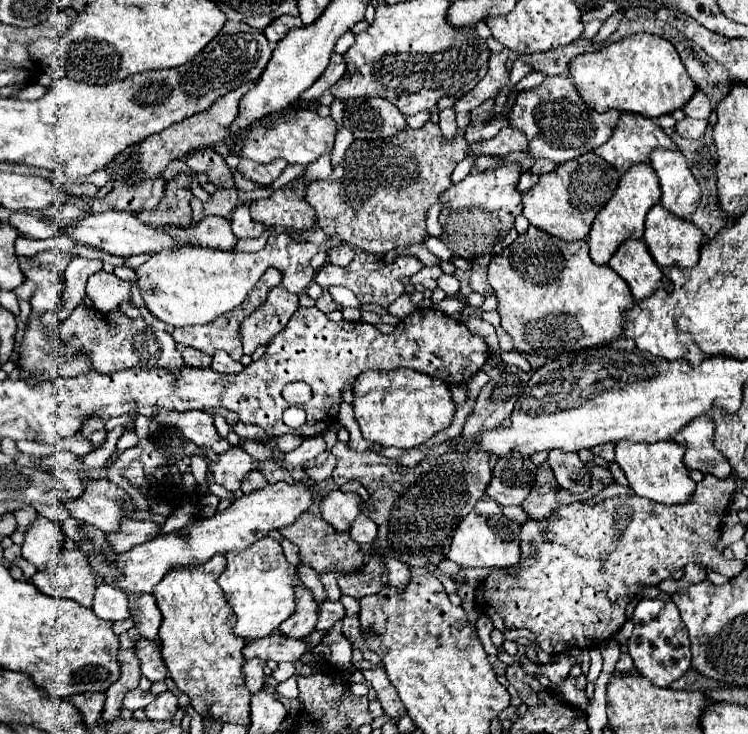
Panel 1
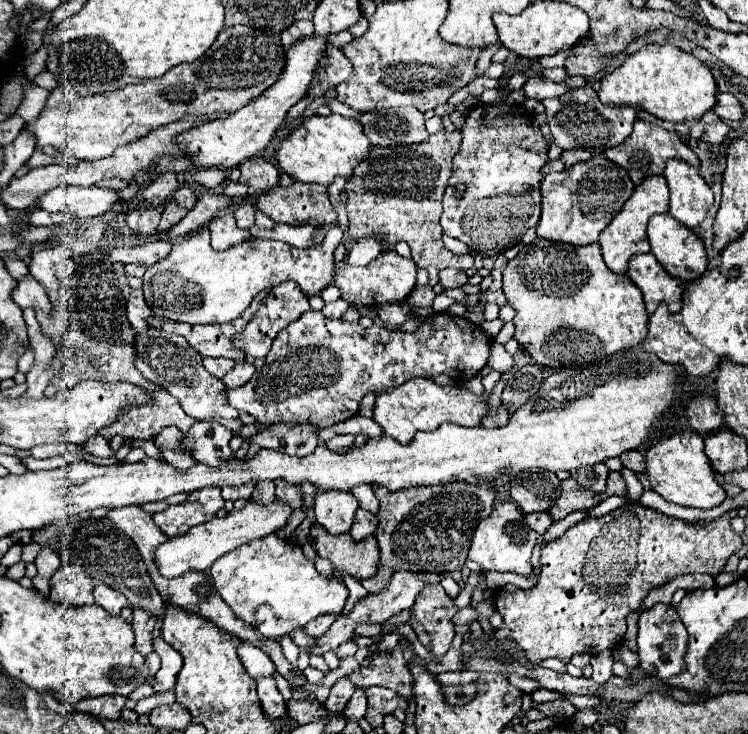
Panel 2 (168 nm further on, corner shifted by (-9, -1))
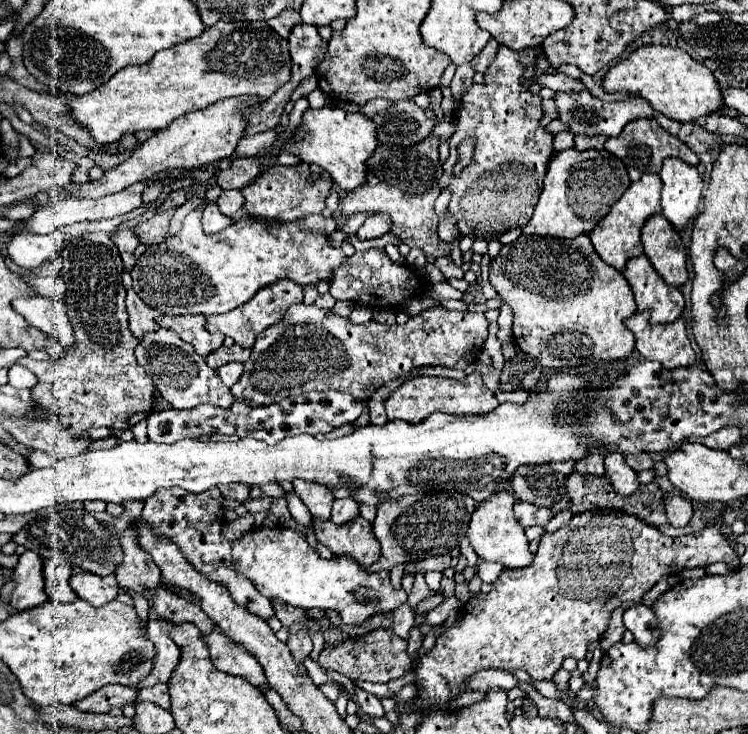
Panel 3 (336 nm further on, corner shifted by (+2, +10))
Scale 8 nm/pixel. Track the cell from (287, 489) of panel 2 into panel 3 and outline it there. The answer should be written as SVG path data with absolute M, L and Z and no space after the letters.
M246 499L244 501L244 507L250 511L250 513L260 513L260 511L268 511L270 509L270 503L272 499Z

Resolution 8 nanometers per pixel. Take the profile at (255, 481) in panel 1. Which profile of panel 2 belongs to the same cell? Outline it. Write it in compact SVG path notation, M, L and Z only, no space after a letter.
M265 480L263 484L257 484L255 490L253 490L253 496L251 500L255 500L257 504L271 504L275 502L275 484Z

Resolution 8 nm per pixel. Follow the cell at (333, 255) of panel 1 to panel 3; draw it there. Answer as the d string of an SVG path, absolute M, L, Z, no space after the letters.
M376 213L370 215L362 227L356 231L358 239L374 239L374 237L382 237L384 233L390 231L390 217L384 213Z

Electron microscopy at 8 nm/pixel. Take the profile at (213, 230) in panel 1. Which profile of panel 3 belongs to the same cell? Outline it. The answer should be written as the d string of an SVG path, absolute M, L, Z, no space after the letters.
M206 203L204 205L204 217L202 217L204 233L212 235L212 233L218 233L218 231L222 231L224 227L230 227L230 225L232 225L232 219L224 217L216 203Z

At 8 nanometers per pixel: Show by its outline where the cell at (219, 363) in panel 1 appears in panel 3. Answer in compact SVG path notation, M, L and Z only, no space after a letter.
M228 363L228 365L222 365L220 369L216 369L216 373L220 375L220 379L232 387L238 379L240 379L240 373L242 373L242 363Z

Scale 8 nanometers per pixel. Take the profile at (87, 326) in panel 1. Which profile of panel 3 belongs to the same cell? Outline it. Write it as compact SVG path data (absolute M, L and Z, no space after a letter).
M160 327L152 333L144 333L144 337L136 347L136 359L138 359L138 365L142 365L146 373L152 377L160 395L174 409L192 409L202 403L230 409L234 401L230 395L230 389L220 381L218 373L204 363L204 359L192 349L192 345L176 337L176 333L172 333L166 327Z

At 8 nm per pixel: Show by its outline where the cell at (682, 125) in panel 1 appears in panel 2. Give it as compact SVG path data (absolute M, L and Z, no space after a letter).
M719 120L719 122L713 122L713 124L707 126L707 130L701 136L701 140L709 142L709 144L721 144L727 138L727 134L729 134L729 126Z

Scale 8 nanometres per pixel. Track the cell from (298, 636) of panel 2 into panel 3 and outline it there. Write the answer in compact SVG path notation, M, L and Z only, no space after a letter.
M308 627L296 631L296 633L290 633L288 637L288 643L286 643L292 651L292 657L296 661L302 661L304 657L308 657L308 653L312 651L312 639L308 635Z

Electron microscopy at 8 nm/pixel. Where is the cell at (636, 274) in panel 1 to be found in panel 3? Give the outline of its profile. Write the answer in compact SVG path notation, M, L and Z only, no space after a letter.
M646 255L628 259L622 275L634 291L638 311L652 311L652 323L668 323L682 315L684 297L680 289L664 283Z

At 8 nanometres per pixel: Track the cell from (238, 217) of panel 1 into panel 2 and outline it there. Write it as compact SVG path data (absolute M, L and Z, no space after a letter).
M245 202L241 204L237 210L235 210L235 220L237 220L237 226L239 228L251 228L253 222L255 222L255 206L251 202Z

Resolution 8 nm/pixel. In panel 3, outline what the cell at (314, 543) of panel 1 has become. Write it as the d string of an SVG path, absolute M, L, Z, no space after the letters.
M356 517L346 525L312 519L314 535L320 545L332 549L336 557L354 557L360 567L368 569L380 557L380 543L372 533L370 521Z

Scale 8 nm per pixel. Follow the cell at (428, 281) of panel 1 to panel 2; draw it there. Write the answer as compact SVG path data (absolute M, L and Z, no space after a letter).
M445 268L439 272L439 282L443 284L443 288L457 288L467 284L467 274L463 270L455 270L455 268Z

